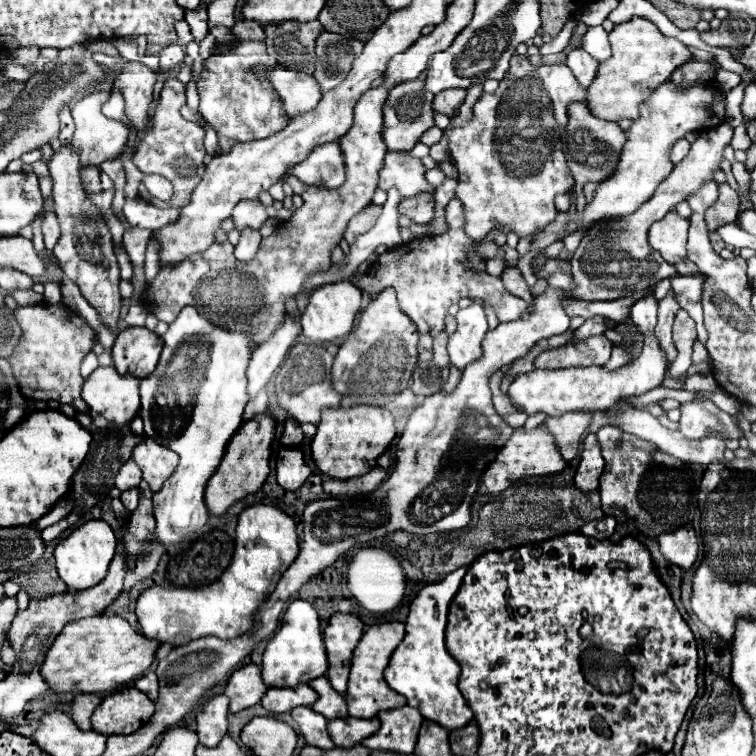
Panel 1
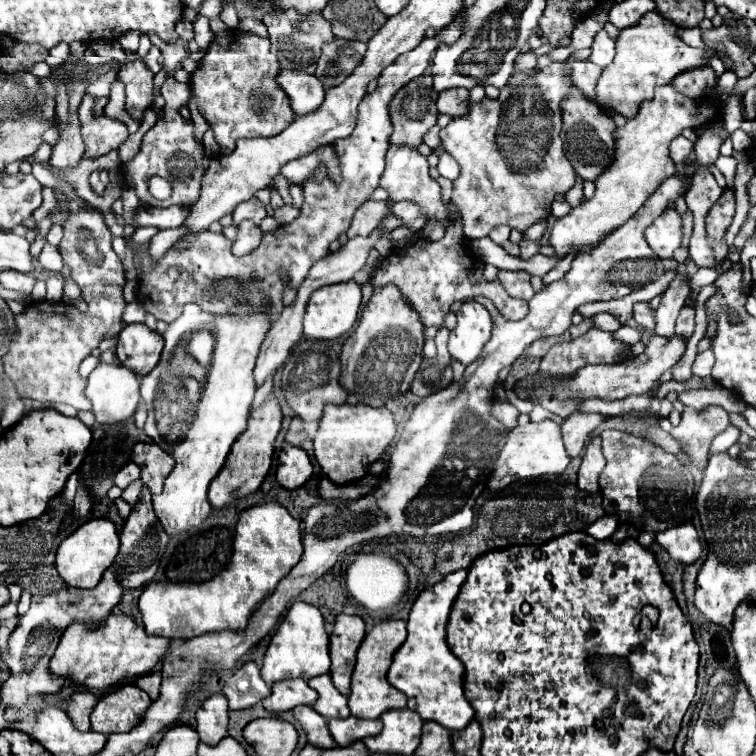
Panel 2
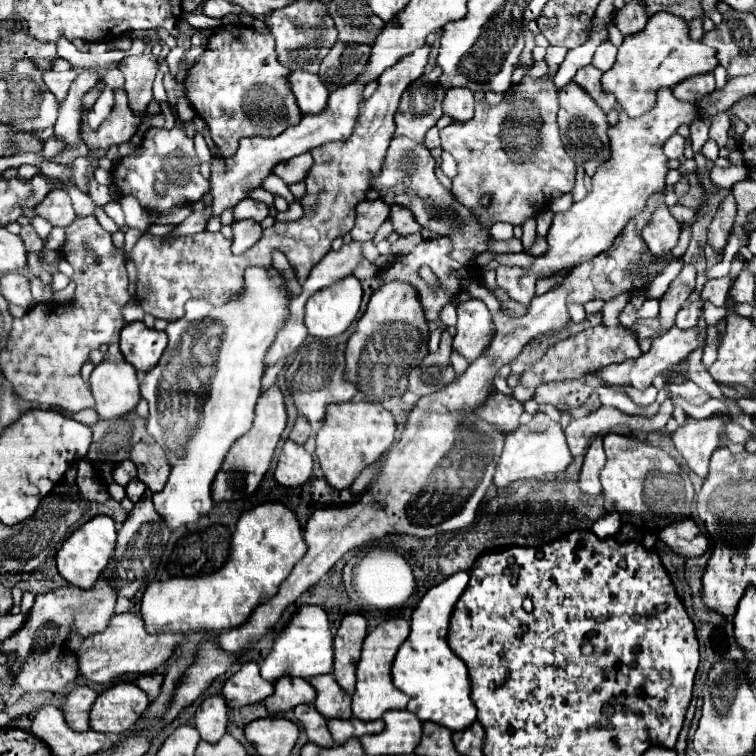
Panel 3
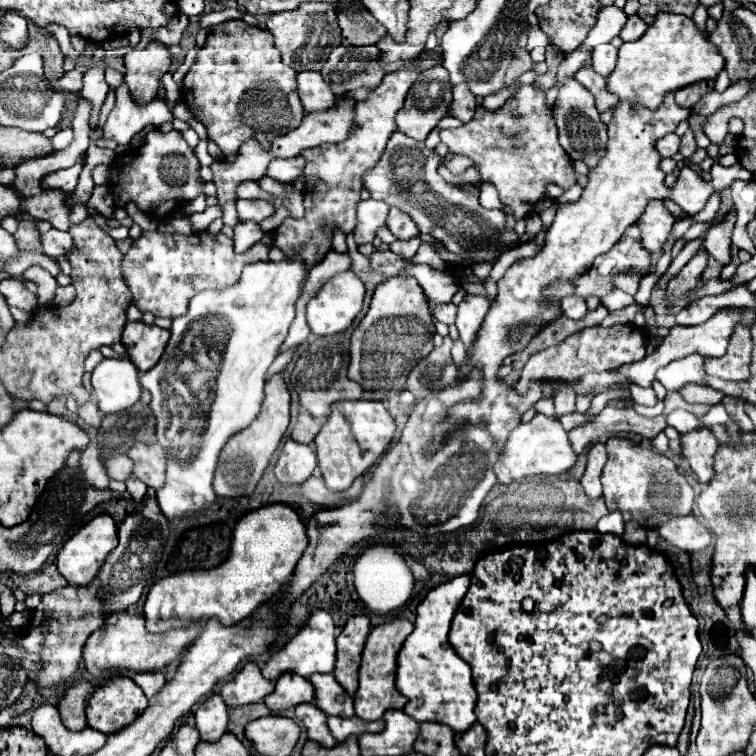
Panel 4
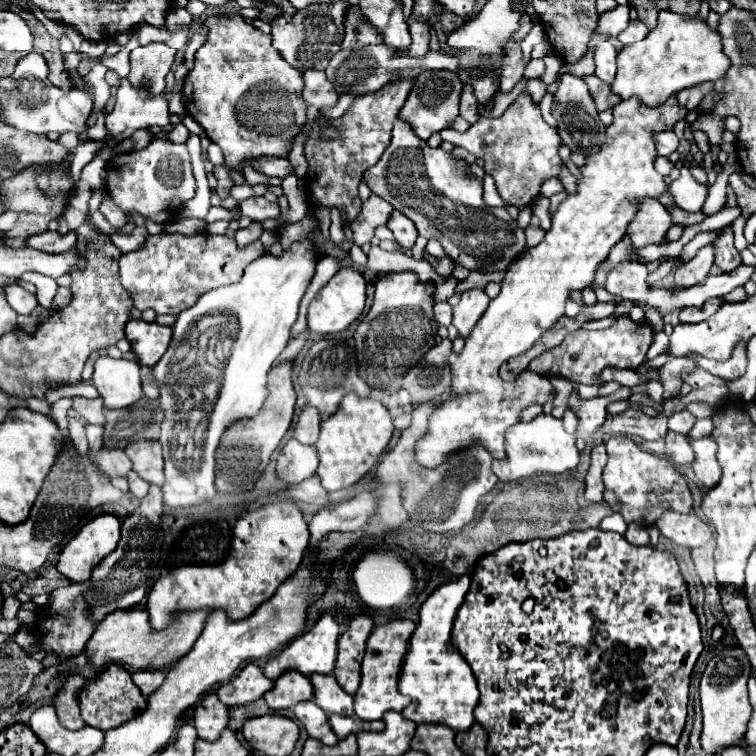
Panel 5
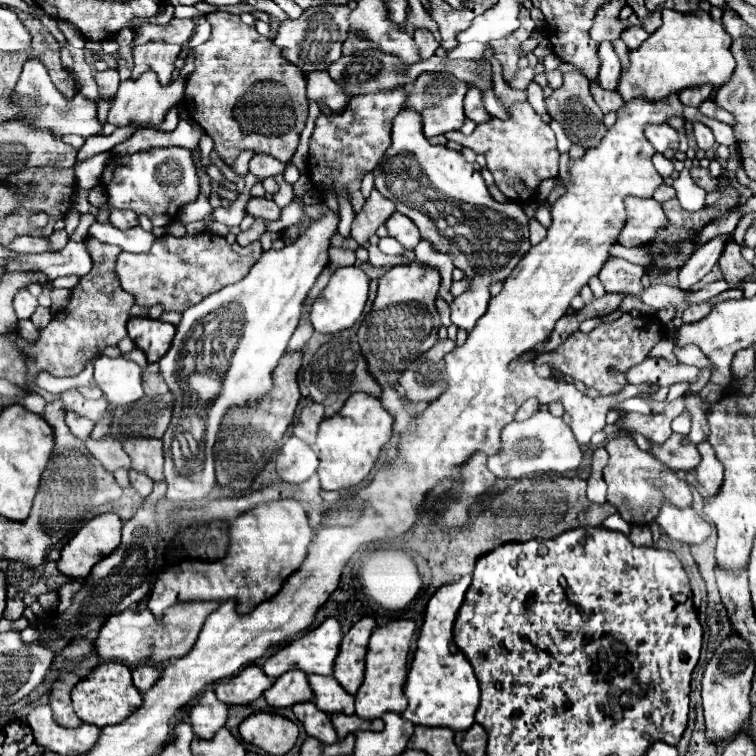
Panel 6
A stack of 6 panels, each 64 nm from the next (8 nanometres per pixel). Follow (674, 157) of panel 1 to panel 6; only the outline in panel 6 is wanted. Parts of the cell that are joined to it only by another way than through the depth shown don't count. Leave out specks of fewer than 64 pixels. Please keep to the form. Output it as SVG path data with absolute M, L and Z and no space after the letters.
M658 124L658 126L650 126L644 130L644 136L648 136L648 142L656 148L656 152L666 152L670 142L678 140L678 134L674 128L670 128L668 124Z

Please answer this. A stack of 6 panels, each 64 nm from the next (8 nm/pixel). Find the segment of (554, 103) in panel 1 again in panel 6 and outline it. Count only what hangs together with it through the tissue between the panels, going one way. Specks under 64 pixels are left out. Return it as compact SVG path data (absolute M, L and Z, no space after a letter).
M524 102L510 108L512 118L508 122L502 122L498 118L492 118L486 124L478 124L474 134L464 136L458 130L446 132L448 140L454 140L462 144L464 148L472 148L476 154L484 154L488 162L488 170L496 178L496 186L516 202L528 202L532 196L536 196L538 184L546 178L558 176L558 158L560 152L556 148L556 136L550 130L548 124L542 122L542 118L534 112L534 108Z

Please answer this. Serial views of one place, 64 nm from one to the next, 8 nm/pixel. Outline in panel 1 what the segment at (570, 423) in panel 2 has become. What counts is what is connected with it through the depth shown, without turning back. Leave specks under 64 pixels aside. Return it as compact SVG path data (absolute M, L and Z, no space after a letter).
M568 412L566 416L548 418L544 426L556 436L562 448L562 456L570 462L578 456L586 428L592 422L592 412Z

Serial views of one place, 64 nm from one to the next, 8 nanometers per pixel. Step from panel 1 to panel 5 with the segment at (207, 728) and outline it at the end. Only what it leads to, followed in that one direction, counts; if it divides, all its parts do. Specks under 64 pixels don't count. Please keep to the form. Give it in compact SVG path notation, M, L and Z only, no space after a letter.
M208 692L194 706L194 728L202 740L218 740L220 732L228 724L228 708L218 700L214 692Z

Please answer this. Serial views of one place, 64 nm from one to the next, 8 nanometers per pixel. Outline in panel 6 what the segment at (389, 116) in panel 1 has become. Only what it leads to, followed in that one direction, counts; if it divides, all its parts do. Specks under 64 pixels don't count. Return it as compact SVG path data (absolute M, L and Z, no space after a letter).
M420 74L420 78L414 82L414 92L408 96L408 102L414 110L418 110L424 116L424 136L432 138L438 134L446 134L450 130L460 130L466 122L464 114L464 96L468 86L464 82L456 82L448 74Z

